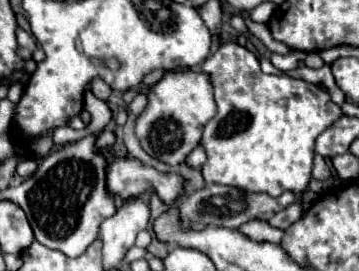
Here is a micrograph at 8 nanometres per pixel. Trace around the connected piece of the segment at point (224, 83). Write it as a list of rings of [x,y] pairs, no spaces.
[[[233,42],[221,44],[221,48],[201,64],[201,72],[211,78],[217,102],[217,114],[205,124],[201,140],[207,150],[207,162],[201,168],[205,182],[227,184],[249,192],[267,192],[271,196],[279,196],[287,190],[301,194],[311,180],[315,140],[343,116],[341,108],[319,86],[287,76],[263,74],[255,54]]]

